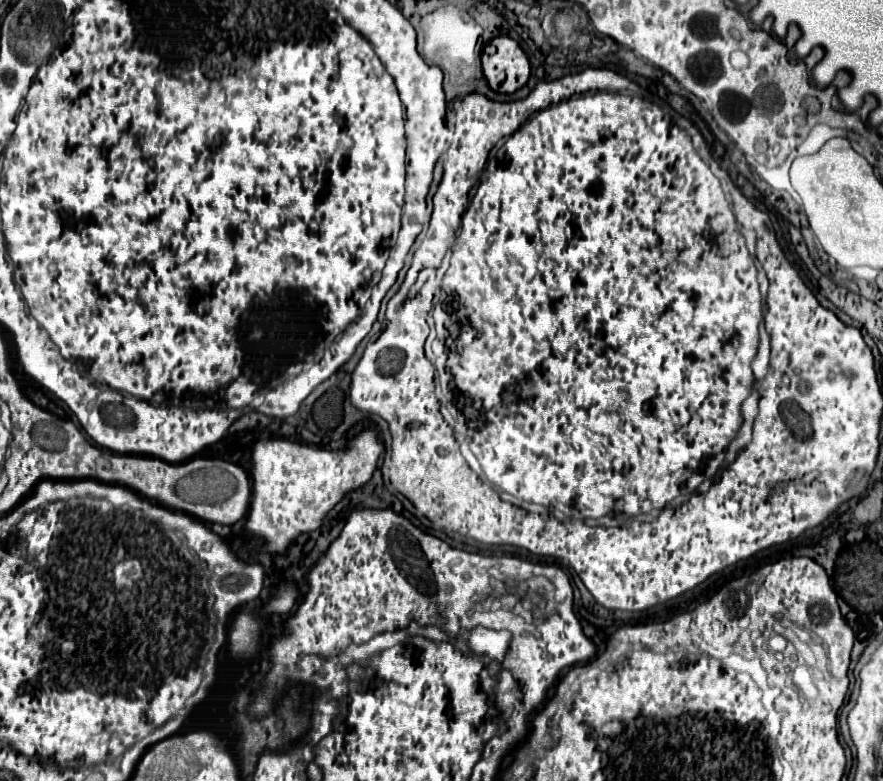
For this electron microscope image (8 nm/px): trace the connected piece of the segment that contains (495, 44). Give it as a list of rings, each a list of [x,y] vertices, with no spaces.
[[[506,36],[494,38],[482,54],[482,70],[494,92],[514,94],[528,82],[530,64],[520,46]]]

